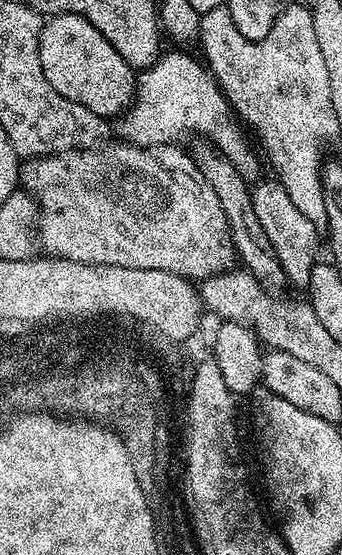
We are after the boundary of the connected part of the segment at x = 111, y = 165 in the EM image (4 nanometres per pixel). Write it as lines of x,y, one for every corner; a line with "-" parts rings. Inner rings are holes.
116,141
110,147
100,149
74,149
58,151
56,155
47,155
40,159
22,162
19,167
20,186
37,203
39,212
39,243
46,247
50,256
58,259
70,259
80,263
95,263
102,267
126,267
127,269
159,269
183,275
190,281
204,281
213,275
221,275
230,270
235,263
233,234
229,232
229,222
223,213
223,205
219,205
219,197
215,197
215,189
203,177
197,168
194,156
180,151
177,145
158,145
156,147
139,147
128,141

